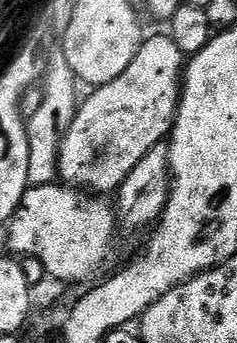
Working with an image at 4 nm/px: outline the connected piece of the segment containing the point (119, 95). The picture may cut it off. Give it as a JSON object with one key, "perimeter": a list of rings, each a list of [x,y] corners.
{"perimeter":[[[161,32],[154,38],[146,37],[135,52],[135,60],[127,64],[123,76],[115,76],[115,80],[96,87],[90,93],[93,95],[78,105],[75,120],[61,141],[61,155],[57,161],[60,181],[101,196],[116,192],[123,180],[127,180],[131,168],[135,168],[135,164],[139,164],[139,160],[143,160],[151,148],[162,145],[168,139],[173,129],[173,118],[177,115],[177,104],[181,101],[181,84],[186,65],[186,55],[175,48],[175,40],[171,40],[168,33]]]}

